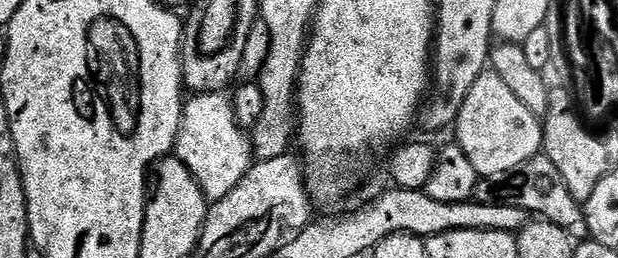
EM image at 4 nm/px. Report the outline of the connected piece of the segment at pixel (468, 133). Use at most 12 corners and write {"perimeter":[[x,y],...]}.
{"perimeter":[[492,70],[452,131],[479,177],[542,151],[542,119]]}

